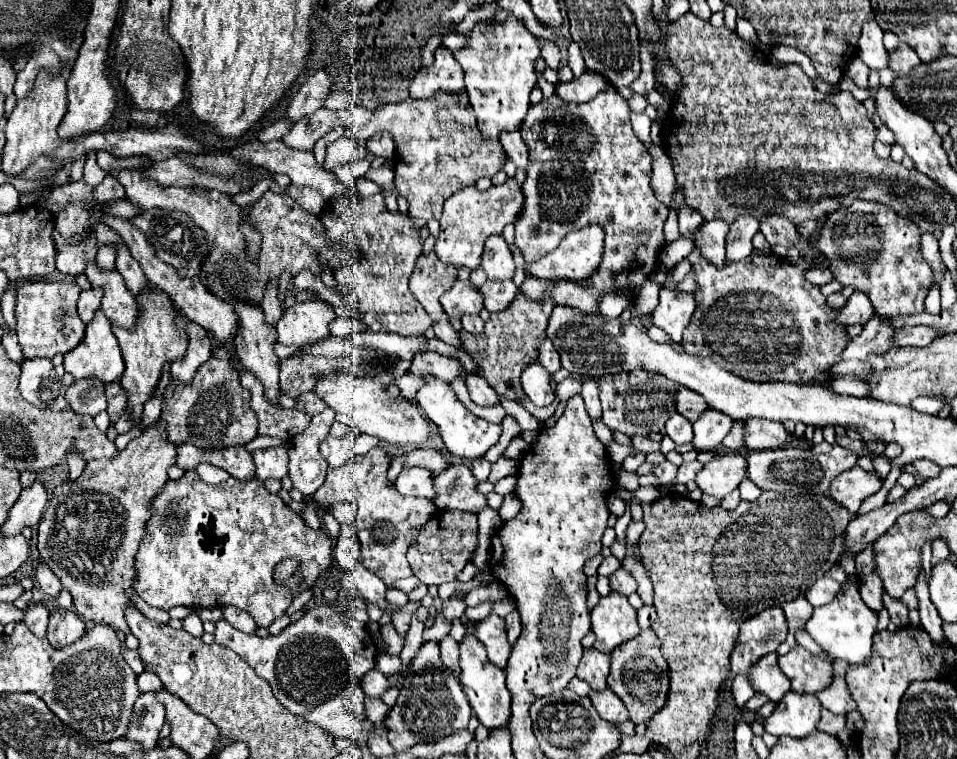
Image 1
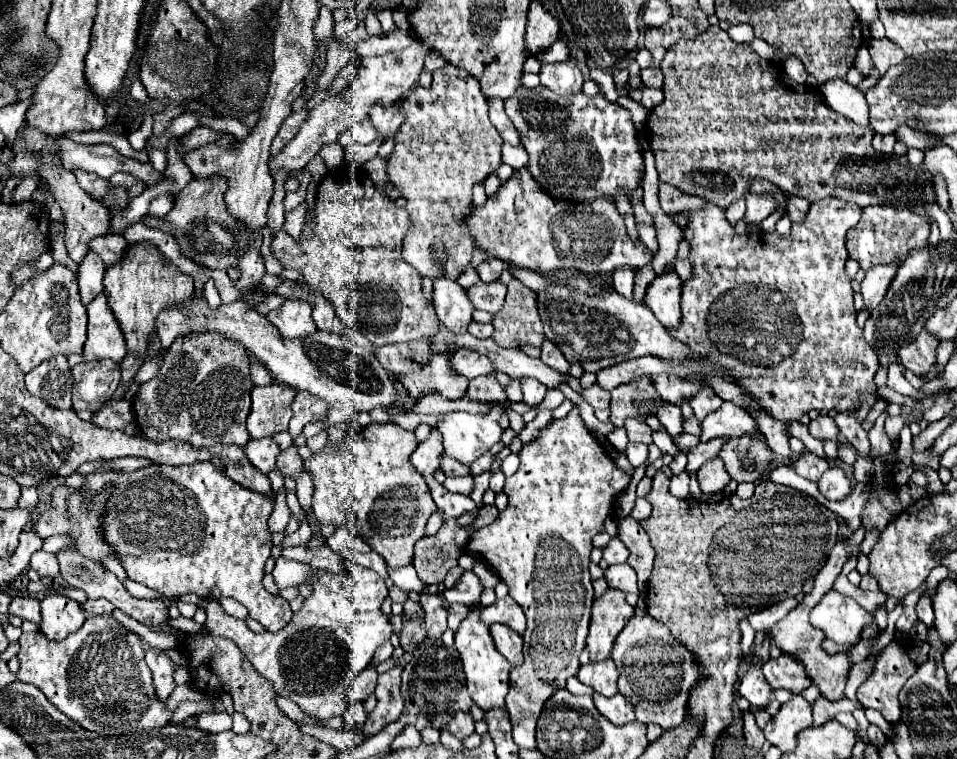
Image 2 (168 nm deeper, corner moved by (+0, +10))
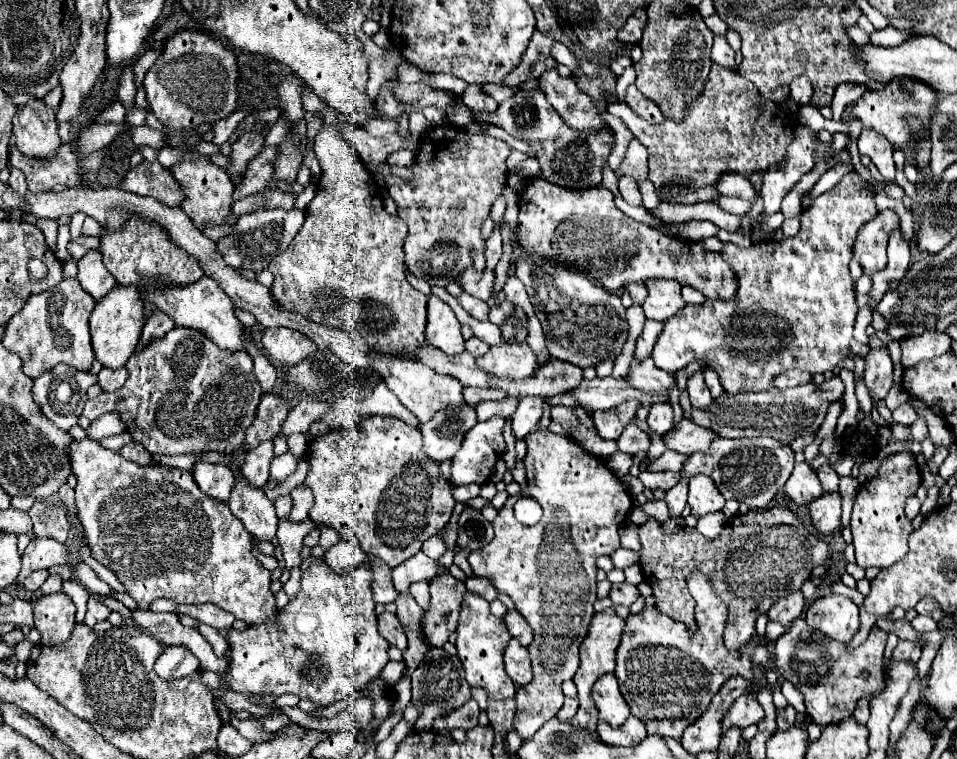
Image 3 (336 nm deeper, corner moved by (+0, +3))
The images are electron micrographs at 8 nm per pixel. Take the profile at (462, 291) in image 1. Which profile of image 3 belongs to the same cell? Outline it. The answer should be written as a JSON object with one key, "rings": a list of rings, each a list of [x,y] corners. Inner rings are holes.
{"rings":[[[429,296],[427,302],[425,342],[433,344],[445,354],[461,354],[465,350],[465,340],[461,336],[461,324],[457,316],[437,296]]]}

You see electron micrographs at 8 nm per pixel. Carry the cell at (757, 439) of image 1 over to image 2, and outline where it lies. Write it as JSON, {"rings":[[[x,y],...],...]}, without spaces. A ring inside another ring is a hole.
{"rings":[[[725,401],[721,405],[721,409],[717,409],[715,413],[711,413],[703,423],[701,423],[701,441],[709,441],[713,437],[719,435],[727,435],[727,437],[743,437],[745,433],[753,433],[757,435],[757,423],[755,419],[749,415],[749,411],[745,411],[743,407]]]}

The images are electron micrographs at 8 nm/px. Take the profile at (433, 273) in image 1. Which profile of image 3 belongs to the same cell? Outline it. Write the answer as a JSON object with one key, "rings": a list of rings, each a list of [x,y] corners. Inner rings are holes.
{"rings":[[[453,126],[435,128],[427,138],[455,140],[425,140],[417,152],[415,164],[411,166],[415,180],[405,182],[397,176],[387,176],[387,190],[399,206],[399,218],[403,218],[409,228],[405,238],[407,268],[417,278],[425,278],[431,284],[445,288],[467,266],[471,266],[473,250],[485,250],[481,224],[489,218],[489,210],[507,182],[505,160],[511,148],[507,142],[495,140],[489,134],[471,136]]]}

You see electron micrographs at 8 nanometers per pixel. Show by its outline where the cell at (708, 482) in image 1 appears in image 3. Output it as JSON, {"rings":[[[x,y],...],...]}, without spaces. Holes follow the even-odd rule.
{"rings":[[[693,476],[689,480],[689,500],[687,500],[691,514],[695,518],[701,518],[705,514],[723,510],[725,506],[725,498],[721,496],[721,492],[717,490],[717,486],[713,484],[713,480],[709,480],[709,476]]]}

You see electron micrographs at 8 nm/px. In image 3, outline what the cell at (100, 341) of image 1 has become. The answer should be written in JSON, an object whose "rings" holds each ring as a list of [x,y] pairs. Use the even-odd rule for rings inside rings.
{"rings":[[[117,284],[101,302],[97,302],[89,320],[97,360],[111,370],[123,368],[131,358],[131,354],[137,350],[143,322],[145,322],[145,302],[141,298],[139,288]]]}

